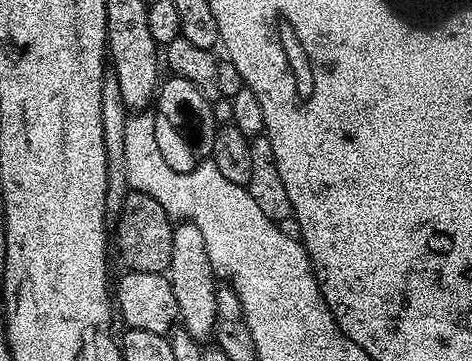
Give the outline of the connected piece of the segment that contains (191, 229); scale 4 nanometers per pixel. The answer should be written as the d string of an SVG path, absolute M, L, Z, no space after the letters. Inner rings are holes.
M179 222L173 227L173 258L165 273L173 286L173 295L177 298L179 311L178 323L182 331L188 332L193 339L206 341L214 333L217 318L217 277L209 262L209 254L205 254L205 241L201 238L201 230L190 222Z

